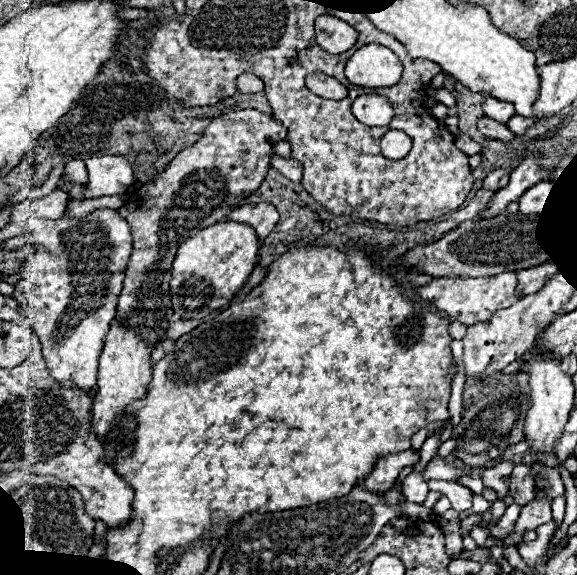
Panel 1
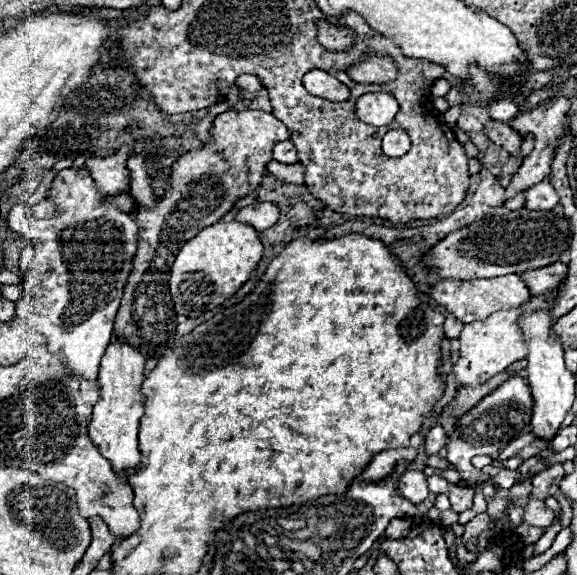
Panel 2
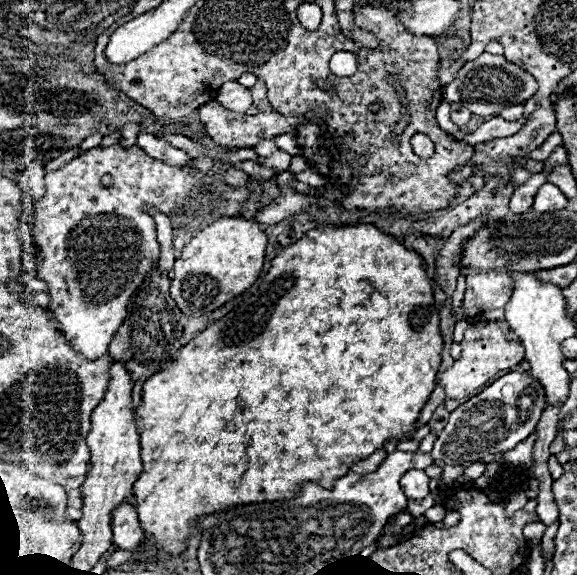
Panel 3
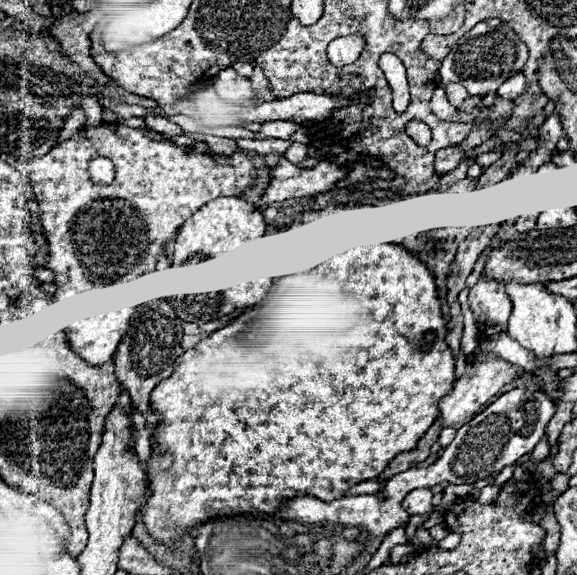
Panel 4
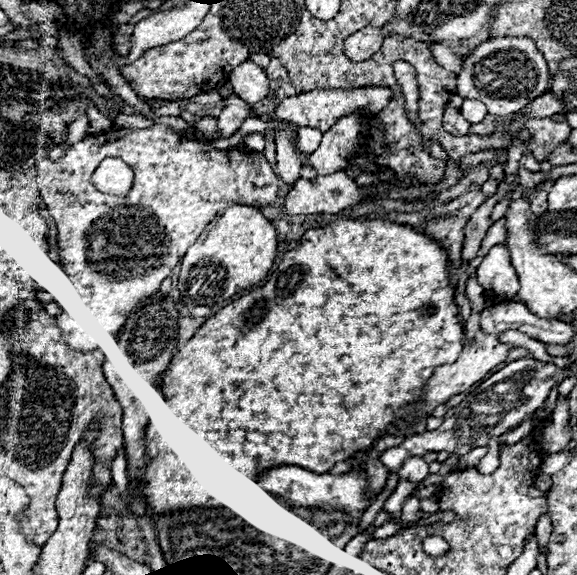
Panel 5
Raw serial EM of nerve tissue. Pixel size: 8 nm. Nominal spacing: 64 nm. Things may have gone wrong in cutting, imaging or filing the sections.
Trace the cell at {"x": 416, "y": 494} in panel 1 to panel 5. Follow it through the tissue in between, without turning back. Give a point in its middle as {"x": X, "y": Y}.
{"x": 415, "y": 471}

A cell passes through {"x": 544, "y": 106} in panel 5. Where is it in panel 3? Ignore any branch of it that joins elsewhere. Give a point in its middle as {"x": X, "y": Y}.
{"x": 516, "y": 113}

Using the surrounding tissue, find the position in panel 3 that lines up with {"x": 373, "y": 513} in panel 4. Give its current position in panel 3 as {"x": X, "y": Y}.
{"x": 368, "y": 494}

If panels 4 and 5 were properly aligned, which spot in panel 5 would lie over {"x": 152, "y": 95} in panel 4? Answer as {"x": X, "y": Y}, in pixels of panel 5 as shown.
{"x": 173, "y": 96}

